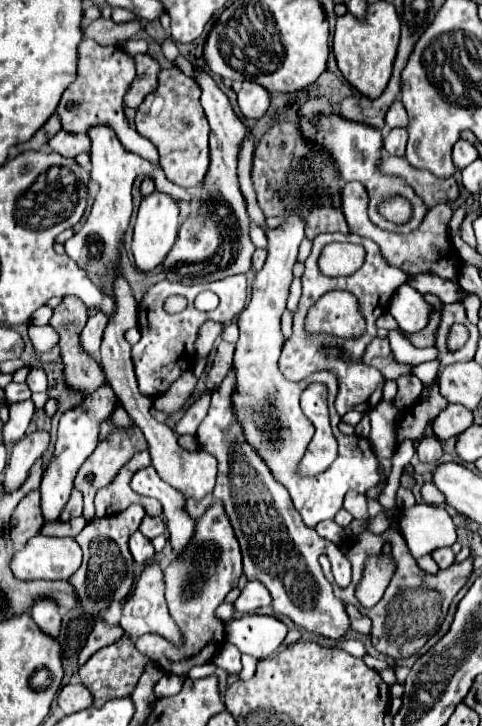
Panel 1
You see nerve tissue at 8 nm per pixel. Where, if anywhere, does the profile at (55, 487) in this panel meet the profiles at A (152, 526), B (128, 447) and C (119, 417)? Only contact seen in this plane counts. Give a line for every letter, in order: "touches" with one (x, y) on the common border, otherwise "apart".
A: apart
B: touches (82, 464)
C: touches (113, 410)

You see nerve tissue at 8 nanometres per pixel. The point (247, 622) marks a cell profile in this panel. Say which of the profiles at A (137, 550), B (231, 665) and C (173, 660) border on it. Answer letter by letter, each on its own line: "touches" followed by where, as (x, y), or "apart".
A: apart
B: touches (234, 646)
C: touches (224, 632)

